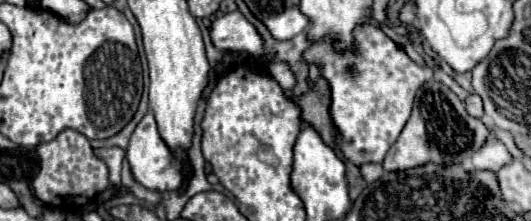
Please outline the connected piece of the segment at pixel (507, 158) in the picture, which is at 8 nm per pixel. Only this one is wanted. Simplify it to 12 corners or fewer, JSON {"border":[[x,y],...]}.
{"border":[[490,131],[472,155],[476,169],[498,171],[512,161],[504,143]]}

